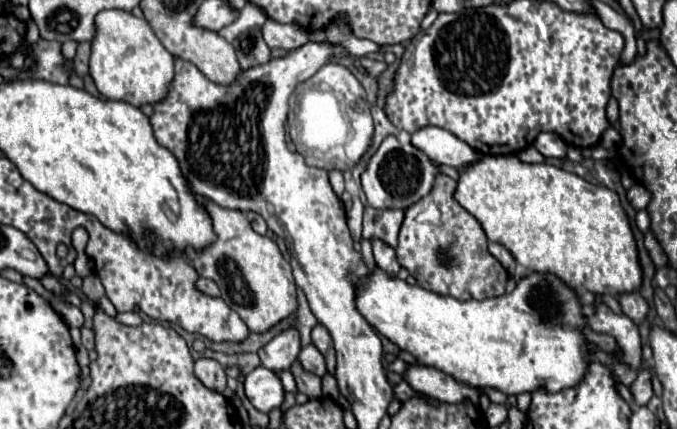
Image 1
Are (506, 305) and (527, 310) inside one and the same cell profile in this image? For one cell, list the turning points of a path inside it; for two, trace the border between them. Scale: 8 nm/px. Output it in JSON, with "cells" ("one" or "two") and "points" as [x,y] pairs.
{"cells":"one","points":[[522,317],[531,313]]}

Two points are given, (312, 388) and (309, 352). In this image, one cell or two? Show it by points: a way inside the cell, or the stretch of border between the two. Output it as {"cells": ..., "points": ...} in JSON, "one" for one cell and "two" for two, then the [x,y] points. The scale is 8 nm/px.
{"cells":"two","points":[[298,361],[306,372],[313,373],[313,375],[318,375],[321,378]]}

